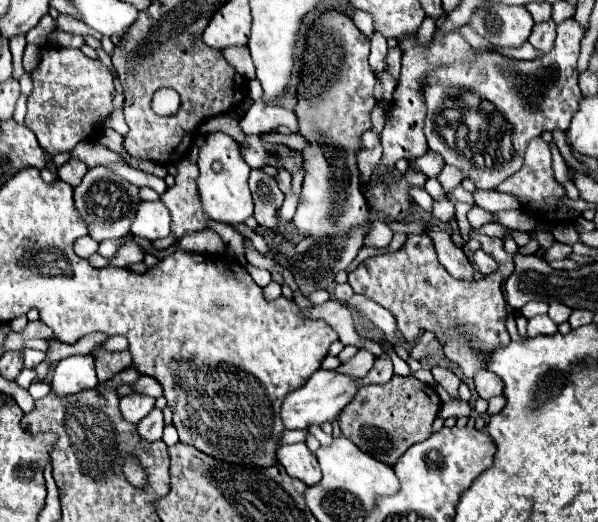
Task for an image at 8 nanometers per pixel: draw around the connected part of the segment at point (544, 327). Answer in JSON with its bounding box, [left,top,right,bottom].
[527,316,557,338]

